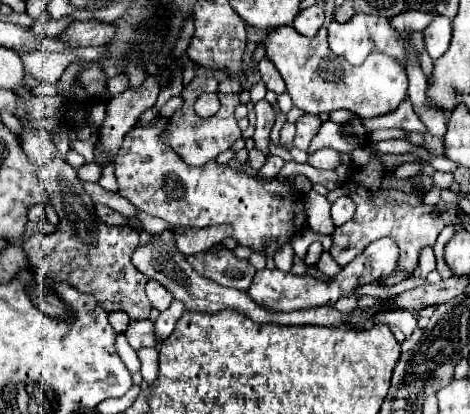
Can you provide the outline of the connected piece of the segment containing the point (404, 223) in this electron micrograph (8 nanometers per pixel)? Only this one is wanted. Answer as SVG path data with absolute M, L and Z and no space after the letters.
M355 116L355 118L349 118L347 122L343 122L341 134L349 136L349 138L351 136L357 138L359 148L369 148L373 152L373 156L371 156L367 166L353 166L351 168L351 178L345 182L345 186L351 190L349 198L355 202L357 210L349 222L335 228L333 246L329 252L339 266L345 266L359 252L363 252L363 248L367 248L367 244L371 244L373 240L379 240L383 236L389 236L391 240L395 240L395 244L399 248L399 264L397 264L397 272L387 276L387 280L379 280L379 284L381 286L395 286L395 284L399 284L399 282L403 282L415 274L415 270L419 268L421 250L427 246L431 246L431 248L435 246L437 236L441 234L441 230L445 228L447 222L443 220L441 210L437 206L423 204L425 192L419 190L411 178L397 180L395 168L385 166L377 158L379 152L373 148L373 142L369 140L369 132L361 124L361 118Z

